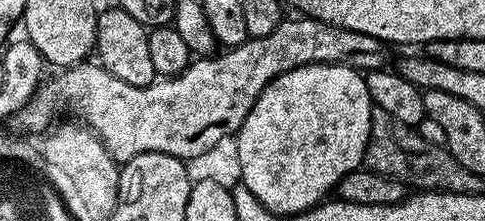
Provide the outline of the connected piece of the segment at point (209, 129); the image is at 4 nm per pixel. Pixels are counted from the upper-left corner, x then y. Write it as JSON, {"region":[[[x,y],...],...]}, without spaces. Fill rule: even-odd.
{"region":[[[309,17],[295,18],[285,18],[278,25],[278,29],[274,29],[274,33],[266,33],[266,37],[257,39],[249,37],[242,45],[221,50],[221,55],[216,53],[211,57],[193,58],[187,69],[180,74],[157,78],[155,83],[145,87],[126,85],[126,81],[118,81],[114,73],[110,73],[96,61],[65,67],[57,70],[53,79],[48,77],[40,83],[29,102],[21,108],[18,120],[26,130],[44,133],[60,117],[55,115],[69,111],[72,114],[69,116],[75,117],[100,138],[102,145],[117,164],[128,163],[142,153],[166,153],[191,161],[214,150],[227,135],[235,136],[246,121],[250,109],[256,104],[257,97],[282,73],[311,63],[341,63],[344,67],[355,67],[361,73],[379,71],[387,64],[384,62],[388,59],[389,48],[381,39],[358,33],[354,29],[338,27],[334,23],[323,23]]]}

